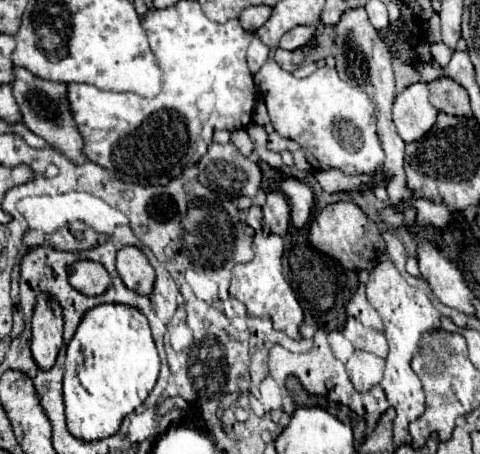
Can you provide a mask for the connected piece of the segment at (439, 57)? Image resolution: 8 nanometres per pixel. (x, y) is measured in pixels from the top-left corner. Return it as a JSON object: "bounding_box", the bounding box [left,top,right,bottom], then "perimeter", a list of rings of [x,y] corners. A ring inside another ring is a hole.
{"bounding_box":[431,46,453,66],"perimeter":[[[443,46],[443,48],[431,48],[431,54],[433,54],[433,60],[441,66],[447,66],[451,56],[453,56],[453,50],[449,46]]]}

